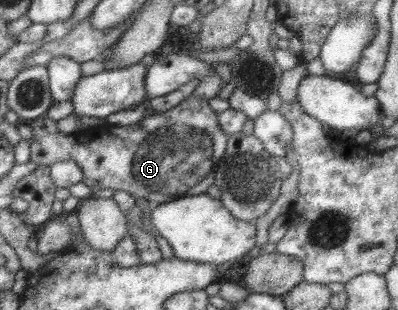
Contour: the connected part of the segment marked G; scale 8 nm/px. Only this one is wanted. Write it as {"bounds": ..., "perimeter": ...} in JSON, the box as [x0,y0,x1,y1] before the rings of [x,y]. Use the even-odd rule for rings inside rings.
{"bounds":[23,98,230,205],"perimeter":[[[184,98],[165,111],[145,116],[130,126],[116,126],[105,122],[70,134],[58,131],[54,120],[47,117],[24,121],[23,123],[33,132],[33,139],[29,140],[29,161],[37,165],[48,165],[66,159],[72,160],[82,171],[82,184],[92,190],[97,191],[101,188],[123,190],[130,198],[145,198],[151,205],[172,202],[172,199],[182,198],[184,195],[205,193],[208,186],[213,183],[213,165],[224,154],[230,134],[226,134],[218,126],[217,116],[208,107],[206,99]]]}

